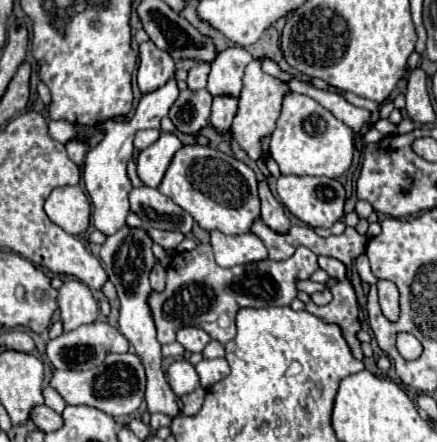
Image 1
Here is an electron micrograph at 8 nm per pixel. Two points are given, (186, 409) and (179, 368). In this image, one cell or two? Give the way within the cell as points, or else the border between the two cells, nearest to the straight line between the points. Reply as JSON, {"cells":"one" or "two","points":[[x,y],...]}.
{"cells":"two","points":[[179,399],[183,395],[186,395],[187,393],[192,393],[197,387],[200,386]]}

